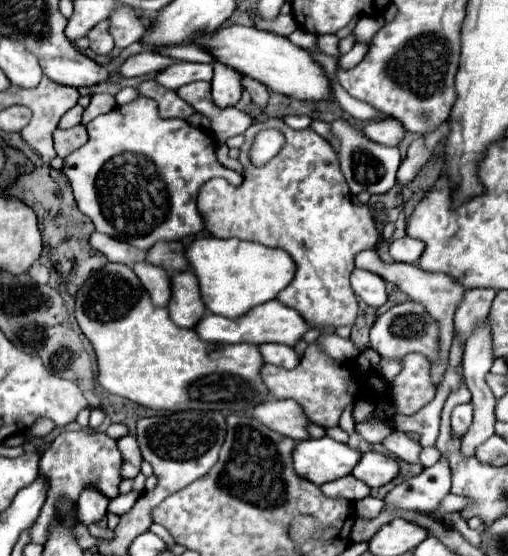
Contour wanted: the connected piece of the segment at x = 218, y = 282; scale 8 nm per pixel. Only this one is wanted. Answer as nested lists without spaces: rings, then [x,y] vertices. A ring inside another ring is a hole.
[[[196,238],[186,248],[190,270],[198,276],[200,292],[206,308],[212,314],[226,318],[240,318],[244,312],[274,300],[284,290],[296,272],[296,264],[282,248],[268,248],[258,242],[246,242],[238,238]]]

